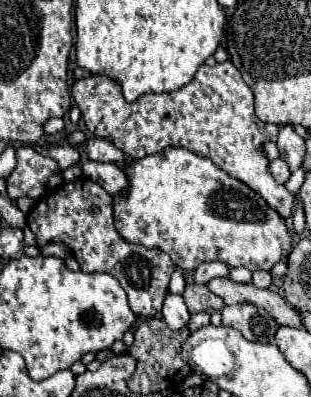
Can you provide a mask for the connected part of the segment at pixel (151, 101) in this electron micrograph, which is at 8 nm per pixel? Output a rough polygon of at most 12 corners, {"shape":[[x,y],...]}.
{"shape":[[231,60],[125,102],[73,84],[91,134],[131,158],[181,146],[253,188],[281,218],[295,196],[261,144],[279,126]]}

